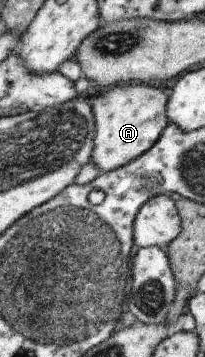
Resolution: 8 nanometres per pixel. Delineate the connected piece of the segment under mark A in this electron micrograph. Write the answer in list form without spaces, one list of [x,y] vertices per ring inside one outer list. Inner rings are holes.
[[[149,84],[117,85],[92,100],[96,114],[97,137],[93,161],[99,171],[109,173],[147,153],[164,135],[169,121],[169,89]]]

